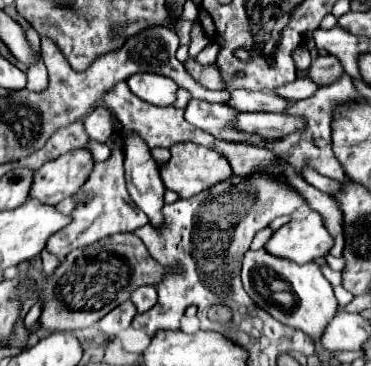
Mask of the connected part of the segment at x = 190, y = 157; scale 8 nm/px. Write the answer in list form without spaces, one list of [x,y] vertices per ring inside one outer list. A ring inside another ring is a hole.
[[[175,143],[175,147],[169,147],[169,151],[171,151],[171,159],[161,169],[161,179],[167,189],[177,191],[185,199],[197,195],[199,191],[211,189],[215,183],[221,183],[233,177],[233,171],[227,159],[223,159],[223,155],[219,155],[217,151],[211,151],[207,147],[199,147],[193,143]]]

